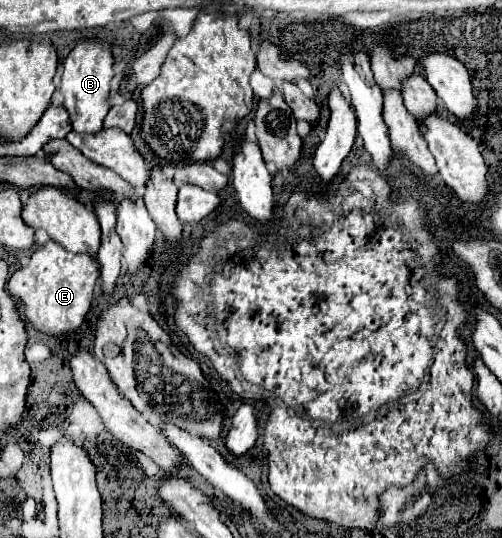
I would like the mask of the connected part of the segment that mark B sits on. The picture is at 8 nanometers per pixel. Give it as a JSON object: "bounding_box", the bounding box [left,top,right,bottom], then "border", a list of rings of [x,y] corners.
{"bounding_box":[61,40,115,134],"border":[[[81,40],[69,52],[63,62],[61,74],[61,94],[65,96],[65,110],[69,112],[73,132],[77,134],[97,134],[103,128],[103,118],[111,108],[111,92],[115,70],[113,70],[113,56],[109,44],[101,40]]]}

